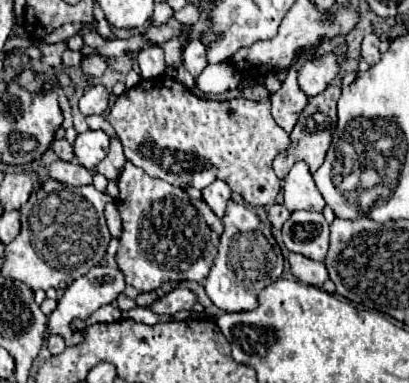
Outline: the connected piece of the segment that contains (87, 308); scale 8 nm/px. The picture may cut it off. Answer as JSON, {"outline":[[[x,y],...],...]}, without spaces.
{"outline":[[[93,266],[83,278],[77,278],[65,292],[63,296],[59,298],[57,302],[57,308],[49,314],[49,332],[55,332],[55,334],[61,334],[65,338],[67,344],[77,344],[81,342],[81,334],[75,334],[71,330],[71,320],[73,318],[89,318],[95,310],[99,310],[101,306],[105,304],[111,304],[123,290],[125,290],[125,274],[119,270],[119,268],[107,268],[105,266]]]}

